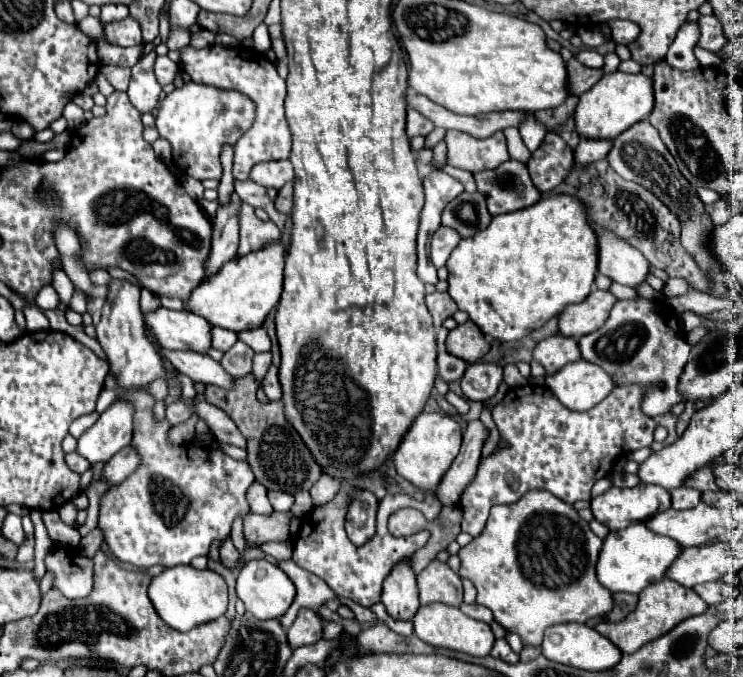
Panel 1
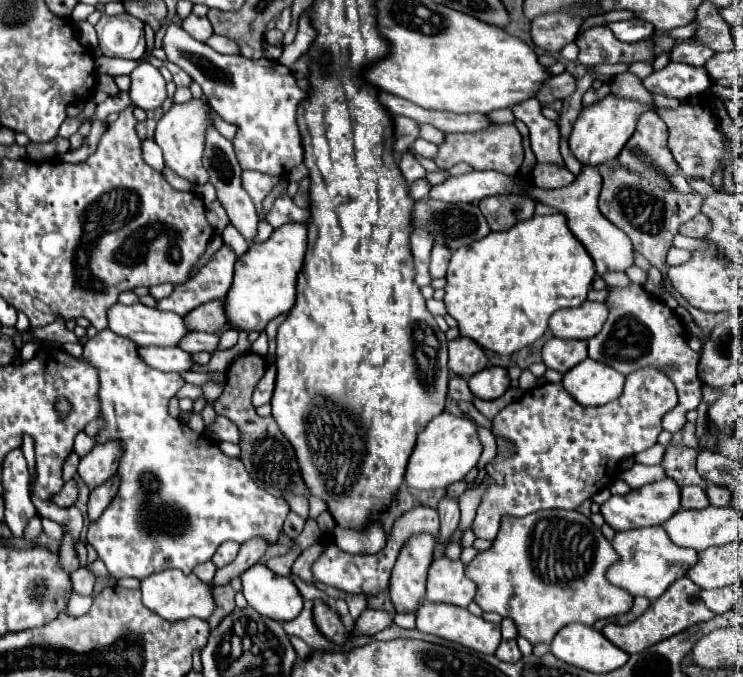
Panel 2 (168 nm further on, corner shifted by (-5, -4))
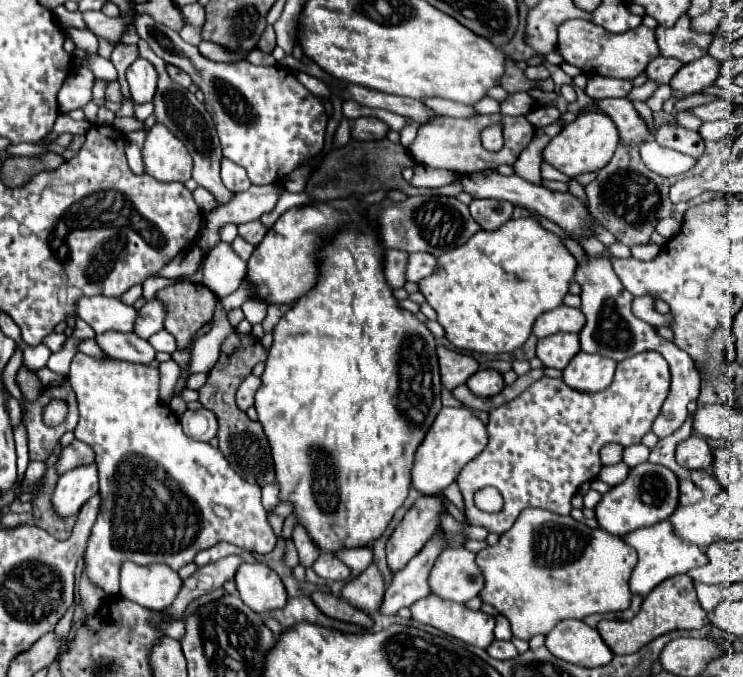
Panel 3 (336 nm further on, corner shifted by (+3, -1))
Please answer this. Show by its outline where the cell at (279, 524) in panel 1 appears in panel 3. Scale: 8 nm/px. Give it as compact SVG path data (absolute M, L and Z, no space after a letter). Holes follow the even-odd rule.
M229 555L229 557L219 559L211 565L199 567L199 571L195 571L195 575L191 575L189 579L183 581L183 589L179 591L179 597L175 599L175 603L165 613L179 615L179 619L183 619L183 611L193 599L223 587L225 581L231 581L235 577L235 571L241 563L243 563L243 557Z

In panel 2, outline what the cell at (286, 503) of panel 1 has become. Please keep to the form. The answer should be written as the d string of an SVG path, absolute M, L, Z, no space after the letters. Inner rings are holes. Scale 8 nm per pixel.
M103 330L99 332L95 338L87 340L87 344L83 346L83 356L81 356L89 366L95 366L97 374L99 374L99 406L101 406L101 412L99 412L99 418L103 418L103 428L97 432L95 436L95 442L103 442L103 440L119 440L121 442L121 460L119 460L119 478L121 478L121 486L119 486L119 492L117 496L111 500L111 504L107 506L107 510L103 512L103 516L89 526L89 532L87 532L87 540L89 544L97 550L99 558L105 562L109 574L113 578L125 578L125 576L133 576L133 578L147 578L155 572L161 572L161 570L167 570L167 568L179 568L183 570L185 574L191 574L191 570L197 566L197 564L203 564L207 560L211 560L211 556L215 554L215 550L227 542L227 540L233 540L233 542L247 542L251 538L263 538L269 542L269 546L277 544L279 540L279 534L283 530L283 522L285 522L285 516L289 514L289 506L283 498L275 498L271 494L267 494L265 490L261 490L249 476L249 472L245 470L243 462L239 458L229 458L225 456L219 446L207 438L203 438L199 432L191 430L187 424L179 422L177 418L173 418L169 412L167 412L167 404L169 400L177 394L177 390L185 384L183 378L177 374L177 372L161 372L161 370L155 370L155 368L149 368L137 354L137 346L135 342L127 340L127 338L121 338L117 334L111 334L111 330Z

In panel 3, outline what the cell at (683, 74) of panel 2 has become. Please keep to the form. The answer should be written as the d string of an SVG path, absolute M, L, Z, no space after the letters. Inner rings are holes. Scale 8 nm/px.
M651 79L649 81L645 81L641 87L633 87L633 91L627 95L627 99L637 99L637 101L647 101L653 93L655 93L655 89L659 87L659 83L657 81L653 81L651 83Z

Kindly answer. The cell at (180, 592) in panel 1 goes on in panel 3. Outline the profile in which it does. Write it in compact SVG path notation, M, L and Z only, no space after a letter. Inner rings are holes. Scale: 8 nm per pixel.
M131 561L121 567L121 597L141 607L163 611L171 607L183 587L183 579L167 565L135 565Z

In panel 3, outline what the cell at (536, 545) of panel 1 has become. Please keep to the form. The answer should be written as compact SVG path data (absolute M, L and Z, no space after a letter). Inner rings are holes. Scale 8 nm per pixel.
M527 509L527 511L521 511L521 515L515 521L515 525L511 527L511 531L505 531L499 537L499 543L497 545L485 547L483 551L479 551L475 561L477 561L479 569L483 571L483 577L485 577L485 585L483 585L481 593L479 593L481 601L487 603L487 605L493 605L501 615L505 615L509 619L511 629L513 629L513 637L519 637L519 639L529 641L537 633L547 635L563 619L585 619L587 615L593 615L593 613L609 613L609 611L623 611L623 609L627 609L629 607L629 601L631 601L629 575L631 575L631 571L633 571L635 563L637 563L637 553L621 537L613 537L611 533L607 533L603 529L589 529L585 523L575 521L571 515L555 515L555 513L543 511L543 509Z

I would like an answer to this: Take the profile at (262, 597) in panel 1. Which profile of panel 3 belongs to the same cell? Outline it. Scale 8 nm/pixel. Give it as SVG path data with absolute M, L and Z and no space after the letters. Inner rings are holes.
M243 563L235 575L237 591L247 607L257 613L269 613L287 605L287 591L279 575L265 563Z

